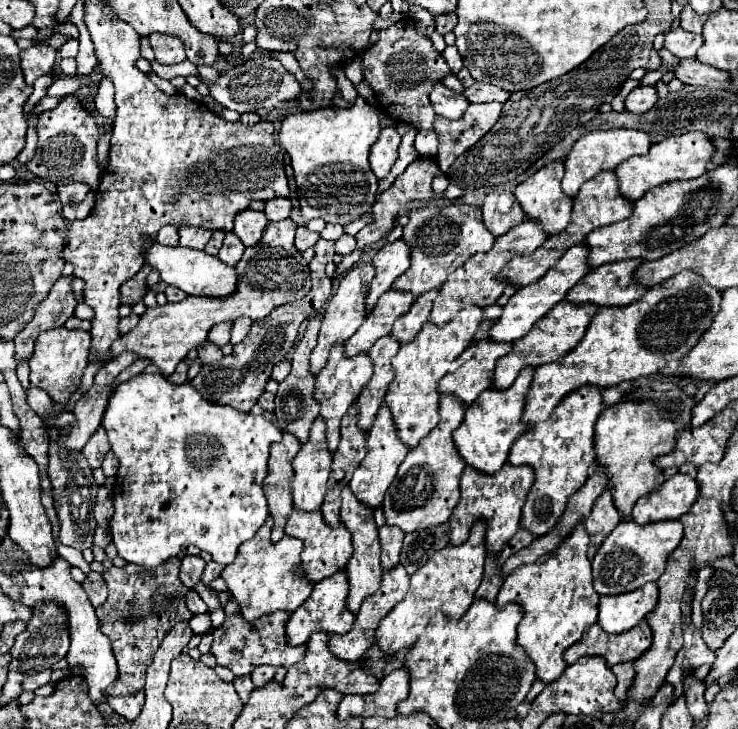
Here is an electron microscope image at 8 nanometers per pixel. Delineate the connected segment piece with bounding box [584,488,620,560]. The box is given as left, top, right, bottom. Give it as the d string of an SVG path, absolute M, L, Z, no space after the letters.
M606 488L604 494L596 500L592 514L584 520L584 528L590 536L590 546L588 546L588 558L592 560L594 554L598 552L600 544L604 538L620 524L620 512L616 510L612 502L612 490Z

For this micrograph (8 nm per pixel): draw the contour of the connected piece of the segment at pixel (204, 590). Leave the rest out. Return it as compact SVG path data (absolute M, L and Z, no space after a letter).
M199 583L194 590L198 592L200 598L208 604L208 610L216 610L220 606L220 600L218 600L218 594L212 590L211 587Z

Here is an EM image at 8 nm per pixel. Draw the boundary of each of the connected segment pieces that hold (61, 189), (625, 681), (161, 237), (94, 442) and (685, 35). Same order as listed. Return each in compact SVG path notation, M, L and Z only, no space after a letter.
M72 182L72 184L66 184L66 186L58 186L56 194L60 198L62 204L80 204L86 194L88 194L88 186L86 184L80 184L80 182Z
M632 662L616 664L616 666L612 666L612 672L614 672L616 678L618 678L616 696L618 696L622 702L626 702L626 700L628 700L628 690L630 690L630 686L632 686L632 682L634 682L634 676L636 676L634 664L632 664Z
M172 226L160 228L156 242L164 244L164 246L178 246L178 228L172 228Z
M100 426L100 428L96 430L96 434L94 434L94 436L88 440L88 444L84 446L82 454L84 454L84 458L88 460L90 468L96 470L96 468L102 466L102 460L104 460L104 456L108 454L108 450L110 450L110 442L108 442L106 430Z
M674 28L664 38L664 48L676 58L696 58L698 48L704 44L702 36L686 32L684 28Z

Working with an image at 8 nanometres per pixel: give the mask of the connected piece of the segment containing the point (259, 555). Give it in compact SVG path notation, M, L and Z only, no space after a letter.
M268 516L260 532L256 532L256 536L250 542L244 542L238 548L236 560L228 564L220 574L228 586L228 592L240 604L240 614L244 616L246 622L254 622L276 610L294 612L300 604L304 604L304 600L308 600L312 592L312 584L300 580L292 572L292 568L300 564L300 552L302 552L300 540L284 536L278 544L272 544L270 532L272 532L272 518Z

